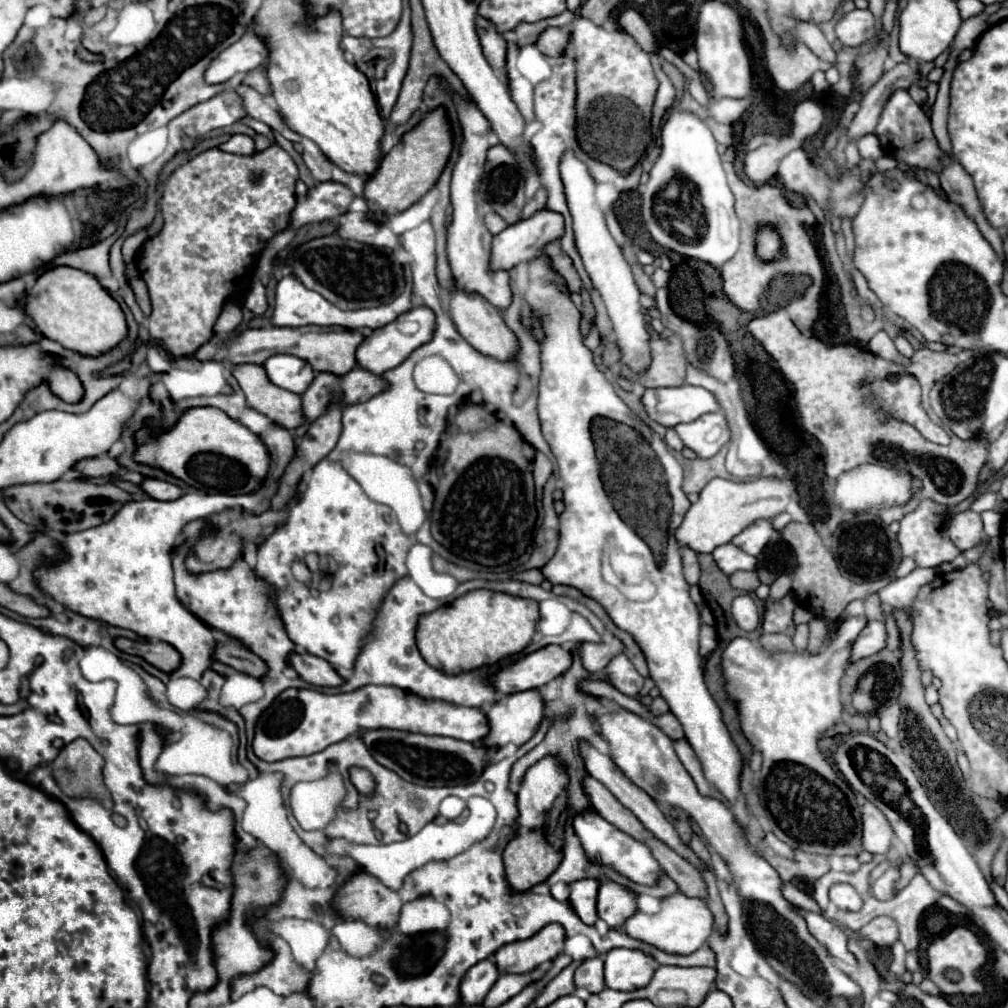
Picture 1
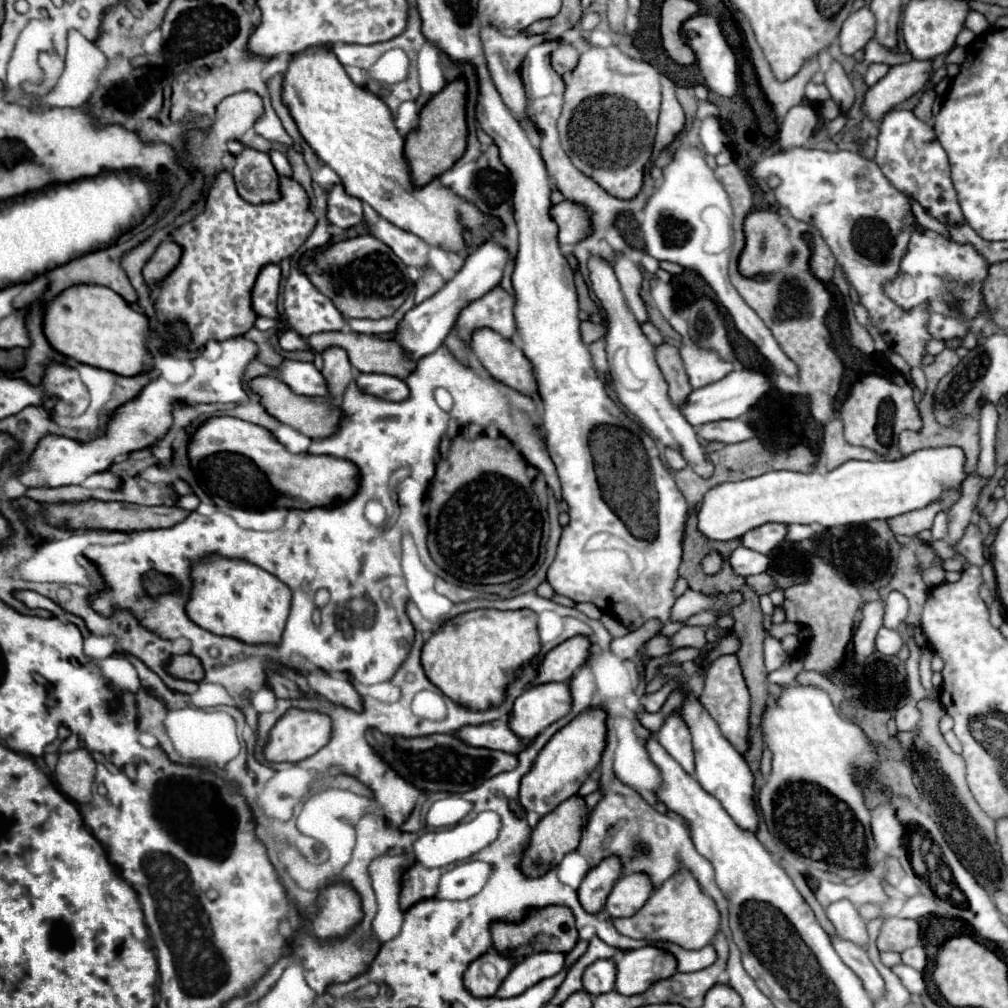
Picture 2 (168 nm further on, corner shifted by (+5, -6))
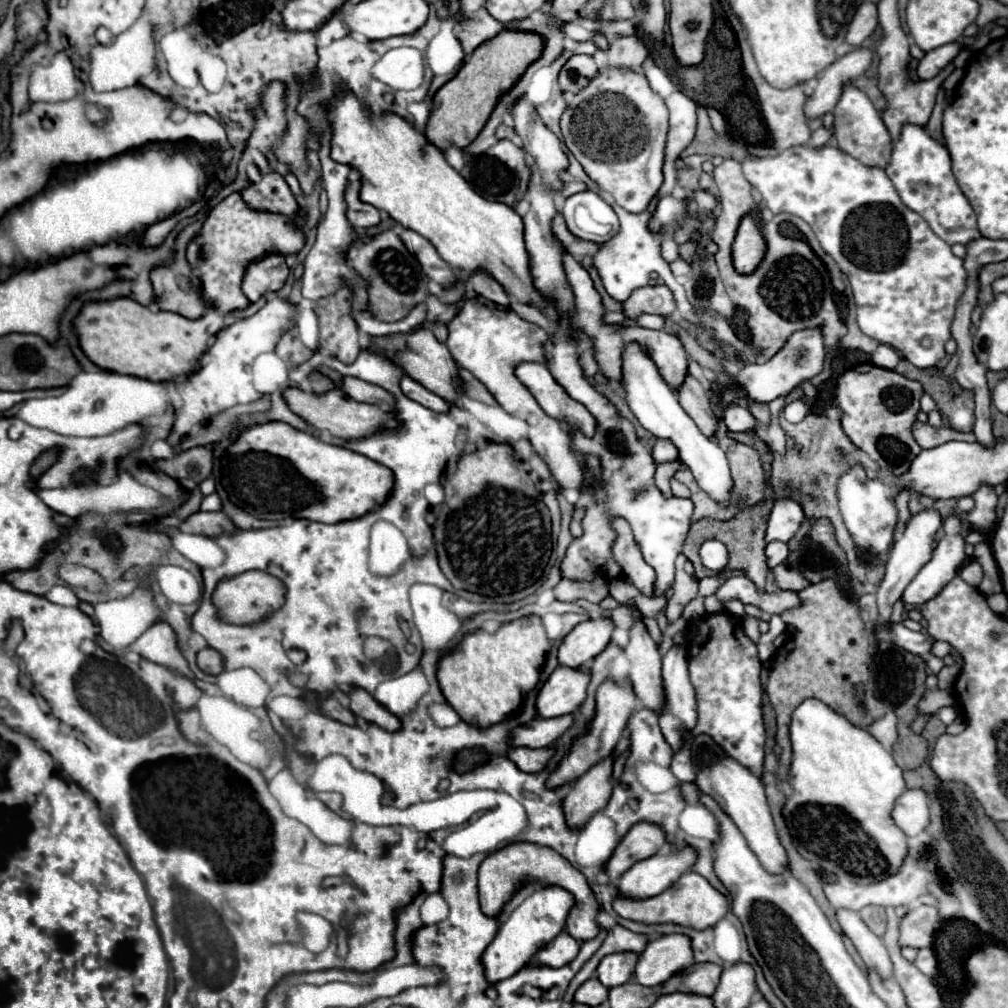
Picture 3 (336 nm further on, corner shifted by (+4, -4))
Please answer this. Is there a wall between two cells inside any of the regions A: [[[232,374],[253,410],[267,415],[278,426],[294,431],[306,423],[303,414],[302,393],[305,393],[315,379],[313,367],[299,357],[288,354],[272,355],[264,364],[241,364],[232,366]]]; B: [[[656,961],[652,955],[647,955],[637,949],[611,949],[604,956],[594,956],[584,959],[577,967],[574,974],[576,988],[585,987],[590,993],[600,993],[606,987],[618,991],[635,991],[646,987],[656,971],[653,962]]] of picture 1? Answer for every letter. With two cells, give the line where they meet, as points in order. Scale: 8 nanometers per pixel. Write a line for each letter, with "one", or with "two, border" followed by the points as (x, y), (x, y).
A: two, border (263, 364), (266, 376), (273, 383), (301, 395)
B: two, border (603, 957), (603, 974), (606, 986)

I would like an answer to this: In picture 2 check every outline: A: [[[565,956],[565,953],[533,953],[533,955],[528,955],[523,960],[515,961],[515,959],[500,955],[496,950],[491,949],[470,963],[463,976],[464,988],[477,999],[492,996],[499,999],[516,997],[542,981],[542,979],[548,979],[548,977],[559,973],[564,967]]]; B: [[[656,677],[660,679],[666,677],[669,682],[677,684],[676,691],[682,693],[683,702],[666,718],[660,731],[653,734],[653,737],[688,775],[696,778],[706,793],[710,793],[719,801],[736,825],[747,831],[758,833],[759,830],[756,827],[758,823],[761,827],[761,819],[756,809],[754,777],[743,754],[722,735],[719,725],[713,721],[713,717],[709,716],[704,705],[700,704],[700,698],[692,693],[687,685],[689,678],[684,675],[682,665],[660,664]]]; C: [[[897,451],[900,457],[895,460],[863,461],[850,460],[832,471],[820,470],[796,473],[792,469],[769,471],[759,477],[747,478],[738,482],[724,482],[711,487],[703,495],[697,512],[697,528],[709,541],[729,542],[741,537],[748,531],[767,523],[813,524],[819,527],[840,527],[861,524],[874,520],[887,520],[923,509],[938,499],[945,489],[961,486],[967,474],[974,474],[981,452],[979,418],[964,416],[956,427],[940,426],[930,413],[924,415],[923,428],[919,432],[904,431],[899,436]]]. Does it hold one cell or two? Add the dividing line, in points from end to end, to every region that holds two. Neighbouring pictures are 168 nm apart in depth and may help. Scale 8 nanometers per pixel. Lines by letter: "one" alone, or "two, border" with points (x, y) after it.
A: two, border (516, 961), (499, 984), (495, 995)
B: two, border (672, 712), (687, 727), (694, 758), (694, 776)
C: two, border (900, 456), (906, 456), (919, 448), (957, 446), (963, 453), (963, 469), (967, 473)

